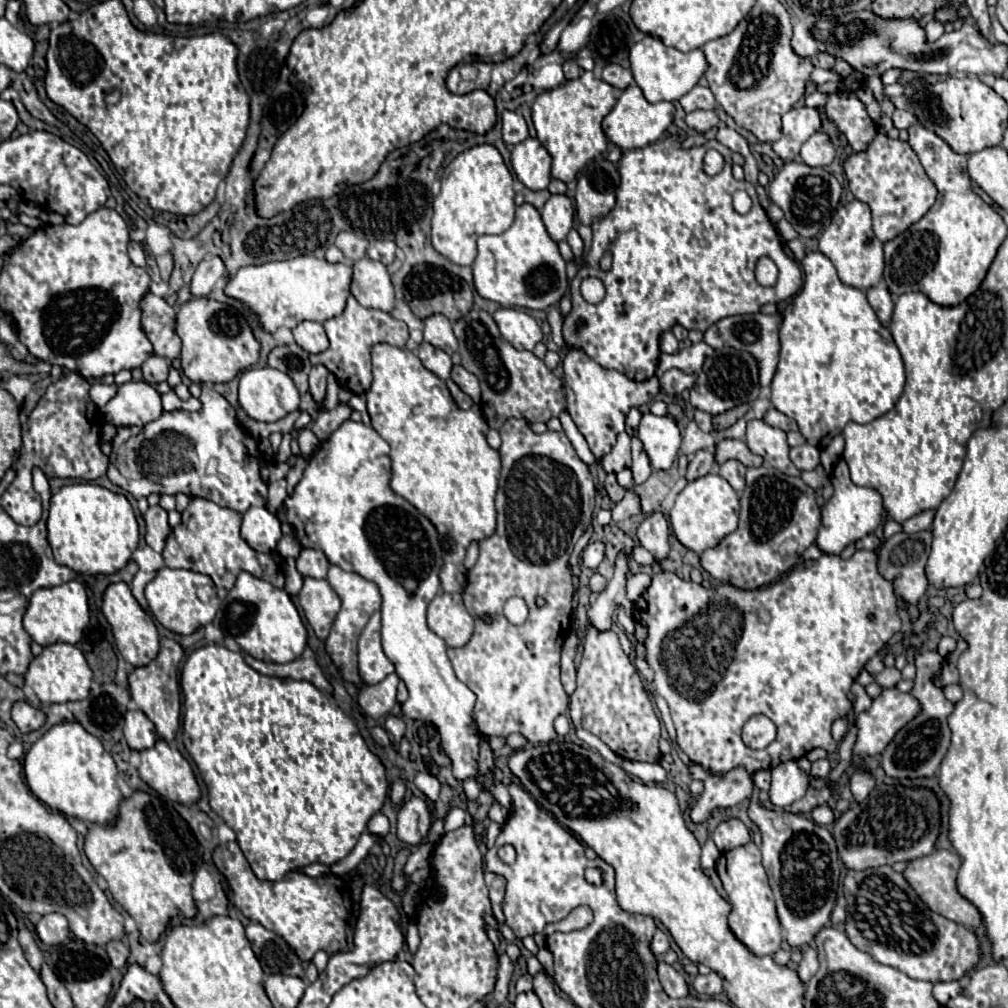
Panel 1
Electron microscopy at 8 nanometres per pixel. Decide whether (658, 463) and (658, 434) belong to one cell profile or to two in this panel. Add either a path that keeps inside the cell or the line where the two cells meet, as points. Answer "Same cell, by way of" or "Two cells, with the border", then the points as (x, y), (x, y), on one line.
Same cell, by way of (652, 451)

